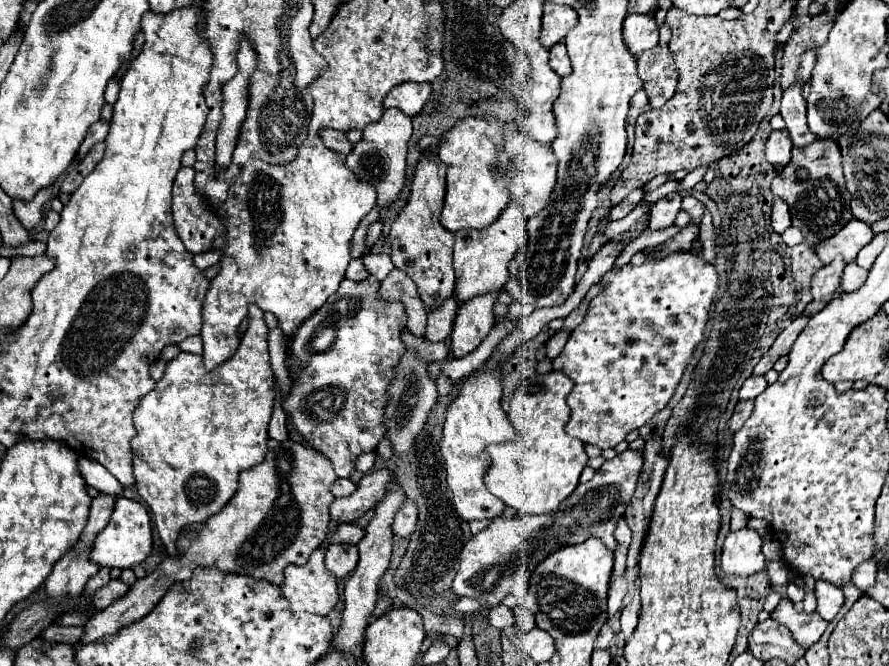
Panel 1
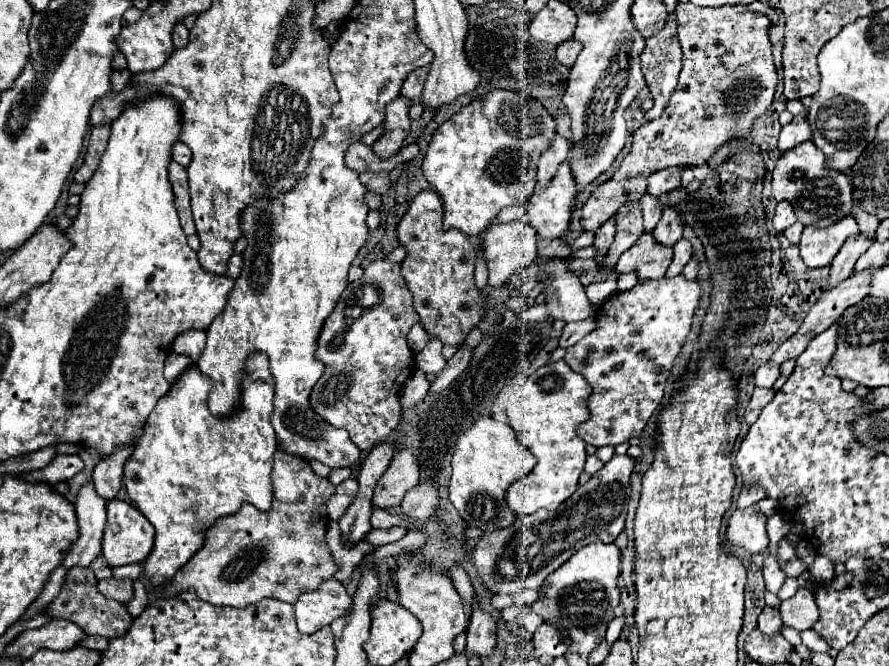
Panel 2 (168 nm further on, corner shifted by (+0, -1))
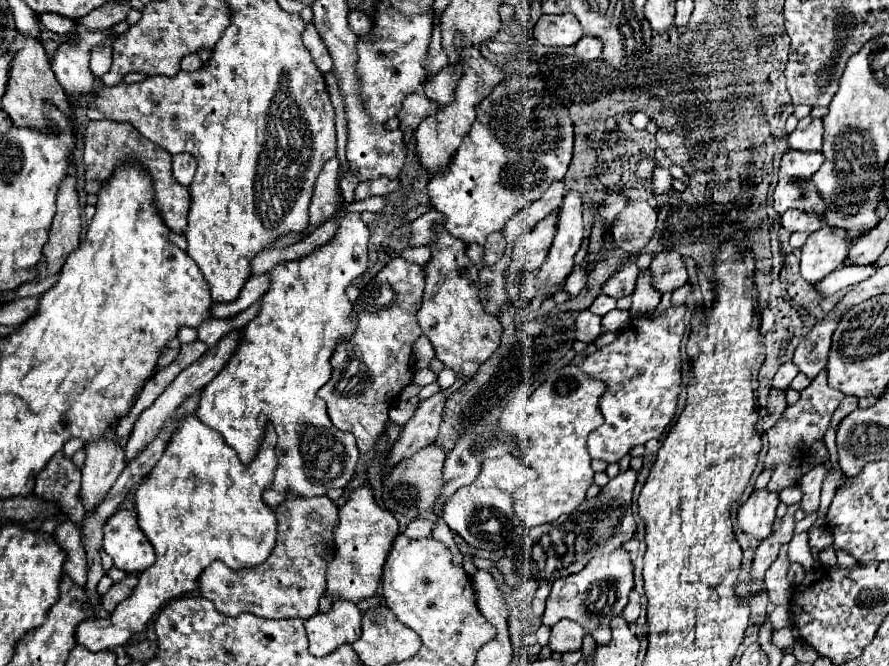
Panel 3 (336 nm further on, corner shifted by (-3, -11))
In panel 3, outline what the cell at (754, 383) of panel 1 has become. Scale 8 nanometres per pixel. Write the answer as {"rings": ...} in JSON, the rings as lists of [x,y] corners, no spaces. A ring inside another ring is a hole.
{"rings":[[[785,362],[785,364],[777,370],[777,374],[773,376],[773,388],[777,388],[777,390],[787,390],[789,384],[791,384],[791,380],[797,376],[797,372],[799,372],[799,368],[797,368],[795,364]]]}

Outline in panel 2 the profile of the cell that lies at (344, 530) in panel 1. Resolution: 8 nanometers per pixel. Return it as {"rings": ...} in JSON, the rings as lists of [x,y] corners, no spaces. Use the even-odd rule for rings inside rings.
{"rings":[[[394,526],[394,528],[388,528],[388,530],[372,530],[364,540],[374,544],[374,546],[384,546],[384,544],[392,544],[400,538],[406,536],[406,528],[400,528],[400,526]]]}

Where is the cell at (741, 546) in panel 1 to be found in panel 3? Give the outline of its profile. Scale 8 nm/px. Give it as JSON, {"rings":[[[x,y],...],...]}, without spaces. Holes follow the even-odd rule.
{"rings":[[[759,490],[749,496],[745,504],[739,506],[737,522],[741,530],[757,540],[765,540],[769,536],[773,520],[775,520],[775,508],[779,504],[779,496],[775,492]]]}

